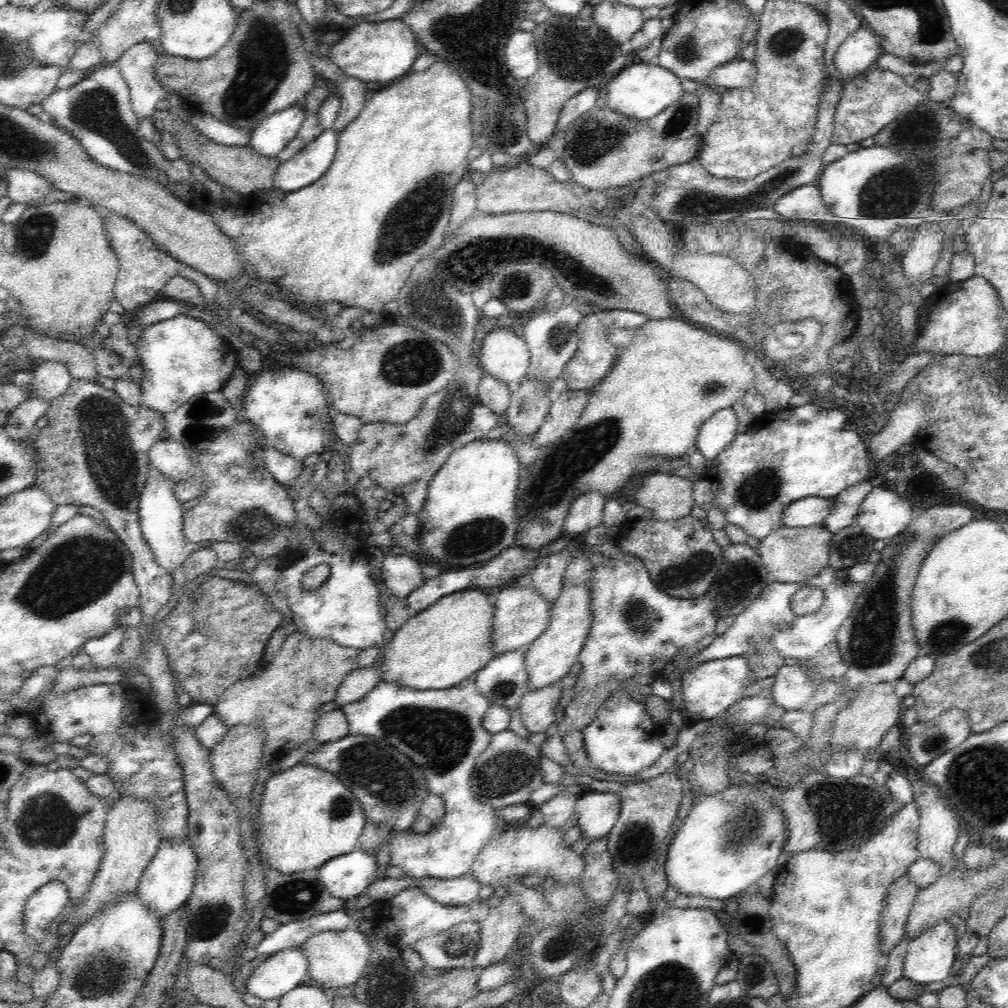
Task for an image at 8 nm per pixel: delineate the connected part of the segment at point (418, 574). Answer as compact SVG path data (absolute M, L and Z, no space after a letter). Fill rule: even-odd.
M387 551L380 580L391 594L406 598L413 590L421 587L426 578L418 561L407 555L394 555Z

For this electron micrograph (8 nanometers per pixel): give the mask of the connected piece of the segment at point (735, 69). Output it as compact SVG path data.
M736 58L710 73L707 80L712 80L715 86L729 90L748 89L754 84L756 73L756 65L753 62Z

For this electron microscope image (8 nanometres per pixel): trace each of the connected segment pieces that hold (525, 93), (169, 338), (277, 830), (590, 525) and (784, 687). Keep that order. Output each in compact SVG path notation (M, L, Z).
M552 16L532 32L538 46L538 68L526 79L528 82L520 92L520 98L526 106L528 138L534 144L545 146L557 130L559 114L565 102L584 88L598 86L604 78L608 80L616 76L622 70L626 56L610 35L594 23L592 17L582 20L580 16Z
M193 312L142 328L135 345L137 363L144 369L141 404L158 413L173 412L199 394L222 391L239 366L238 350Z
M299 762L297 765L274 773L265 783L260 802L258 826L258 852L264 865L282 874L304 872L310 868L321 868L330 860L348 854L359 847L359 839L366 824L366 815L360 801L335 774Z
M598 492L578 496L571 503L564 521L563 530L566 536L572 537L582 532L591 532L592 536L596 537L601 532L607 500Z
M802 663L778 668L772 686L772 702L784 709L798 709L812 700L814 683Z

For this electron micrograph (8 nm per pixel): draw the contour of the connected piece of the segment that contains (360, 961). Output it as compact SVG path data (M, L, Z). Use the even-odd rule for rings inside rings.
M354 924L344 930L317 932L310 938L306 938L306 942L302 942L300 949L308 959L307 978L311 978L318 987L322 988L353 987L362 977L372 952L370 941Z

